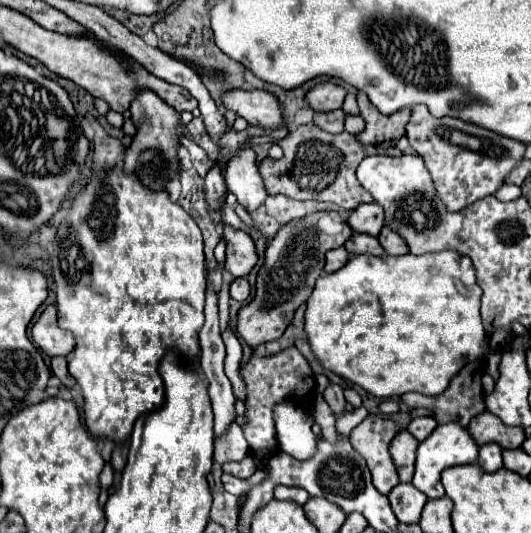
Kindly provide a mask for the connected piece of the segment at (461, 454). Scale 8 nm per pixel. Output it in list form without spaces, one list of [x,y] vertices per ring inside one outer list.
[[[447,422],[447,424],[439,424],[433,434],[423,440],[417,448],[417,462],[415,462],[415,476],[413,476],[413,486],[419,488],[423,494],[427,494],[429,498],[441,498],[445,496],[443,484],[441,484],[441,472],[449,466],[459,466],[459,464],[471,464],[477,462],[479,456],[479,446],[477,442],[471,438],[469,430],[459,426],[459,422]]]

